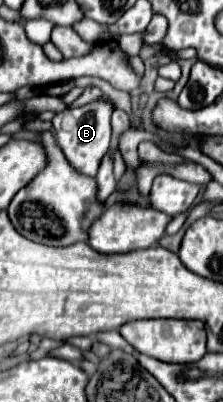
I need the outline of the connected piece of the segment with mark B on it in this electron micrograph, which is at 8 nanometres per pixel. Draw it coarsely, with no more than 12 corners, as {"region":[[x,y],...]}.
{"region":[[92,102],[54,116],[56,142],[92,178],[110,146],[112,106]]}

